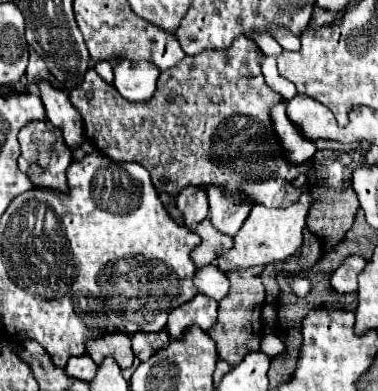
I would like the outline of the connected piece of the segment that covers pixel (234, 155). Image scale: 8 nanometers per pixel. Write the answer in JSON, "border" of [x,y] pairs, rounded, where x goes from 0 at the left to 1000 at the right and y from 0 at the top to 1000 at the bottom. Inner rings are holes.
{"border":[[[635,90],[635,95],[619,105],[619,115],[614,115],[608,125],[598,125],[598,130],[540,130],[540,136],[513,141],[513,146],[487,146],[460,176],[444,176],[444,182],[423,187],[423,202],[418,202],[418,223],[413,223],[407,248],[402,248],[397,258],[376,258],[376,263],[333,258],[333,253],[312,238],[312,228],[302,228],[296,212],[280,212],[280,207],[238,171],[238,176],[228,182],[222,207],[206,217],[206,228],[196,228],[196,233],[185,238],[185,258],[190,258],[190,269],[206,279],[206,289],[212,289],[217,304],[222,304],[222,340],[228,340],[233,361],[238,361],[265,391],[286,396],[296,412],[360,412],[360,417],[370,417],[376,427],[386,427],[392,442],[402,448],[402,468],[407,468],[407,478],[413,478],[418,494],[444,494],[444,499],[466,504],[466,499],[471,499],[481,483],[492,483],[492,478],[545,483],[545,478],[556,478],[556,473],[571,473],[571,478],[582,478],[582,483],[598,494],[598,504],[651,504],[661,519],[698,519],[704,529],[757,529],[757,524],[772,524],[778,514],[788,514],[799,494],[815,494],[820,468],[810,468],[810,473],[799,473],[799,478],[783,478],[772,463],[783,463],[794,448],[815,448],[815,432],[825,427],[825,412],[810,412],[810,417],[799,417],[799,422],[778,422],[778,417],[767,417],[767,412],[757,407],[757,396],[751,396],[746,366],[741,366],[741,355],[730,350],[725,325],[720,325],[714,279],[720,279],[725,269],[757,263],[757,258],[751,258],[746,248],[735,248],[735,238],[725,238],[725,233],[704,217],[704,207],[698,207],[698,197],[693,197],[693,161],[688,161],[693,146],[698,146],[698,136],[693,136],[688,120],[677,115],[677,105],[661,100],[661,95],[651,95],[651,90]]]}

